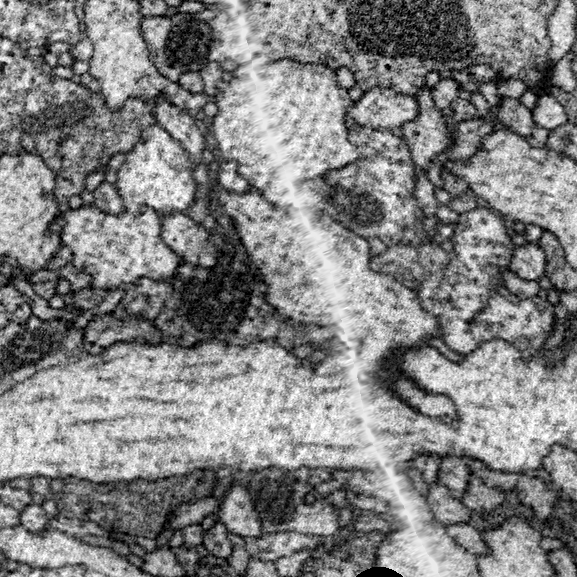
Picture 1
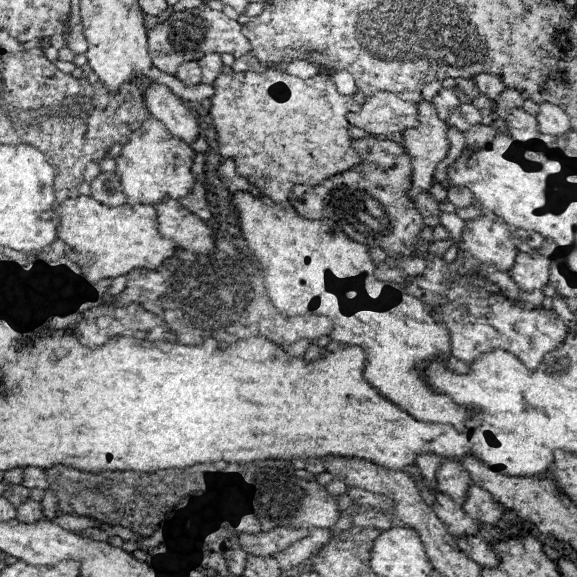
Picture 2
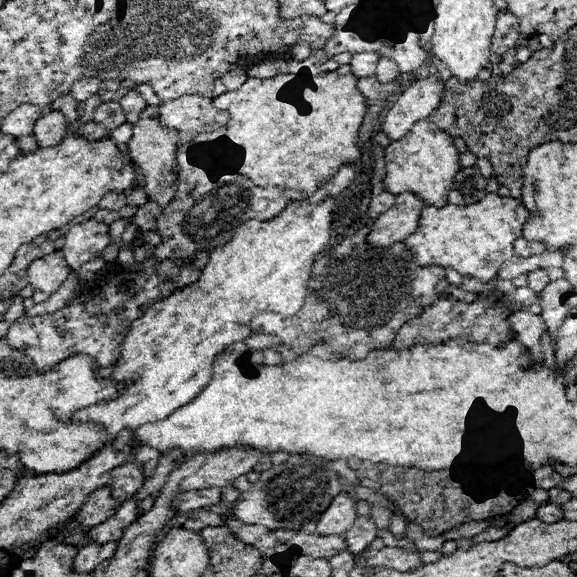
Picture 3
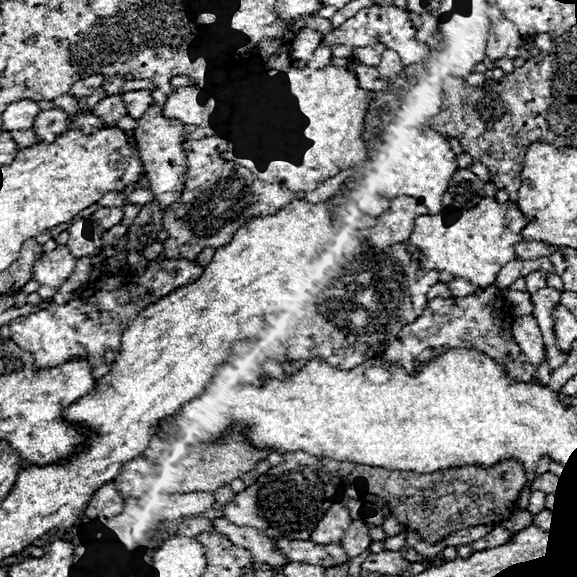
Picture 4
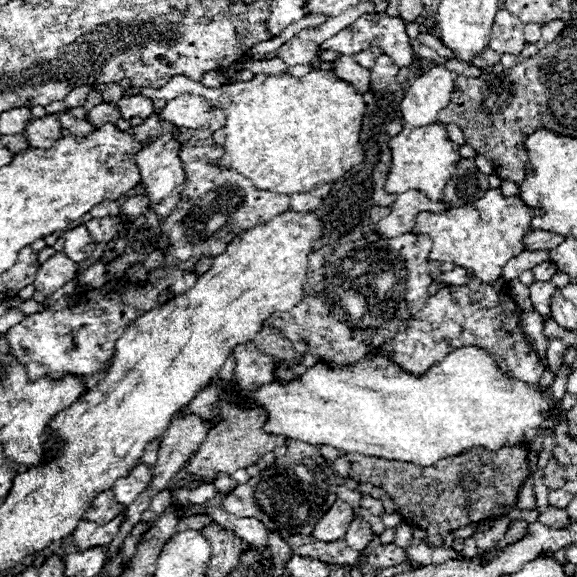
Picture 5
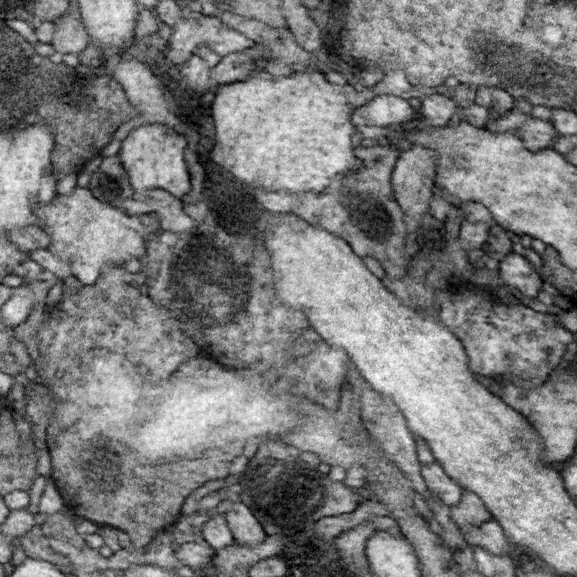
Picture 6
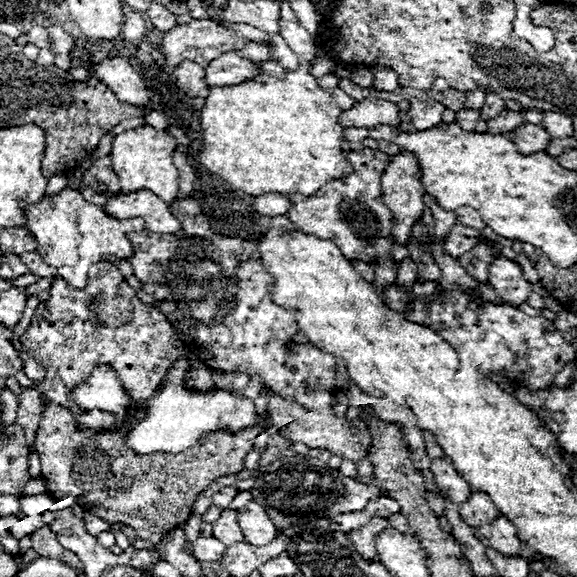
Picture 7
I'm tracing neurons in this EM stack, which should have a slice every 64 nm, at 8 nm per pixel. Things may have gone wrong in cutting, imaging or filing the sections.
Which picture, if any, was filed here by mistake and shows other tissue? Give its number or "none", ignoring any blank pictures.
none

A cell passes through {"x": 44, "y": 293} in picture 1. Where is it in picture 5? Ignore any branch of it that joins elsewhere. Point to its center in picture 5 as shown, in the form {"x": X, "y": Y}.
{"x": 543, "y": 272}

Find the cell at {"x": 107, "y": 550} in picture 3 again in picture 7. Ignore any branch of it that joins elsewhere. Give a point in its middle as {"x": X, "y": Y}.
{"x": 516, "y": 569}

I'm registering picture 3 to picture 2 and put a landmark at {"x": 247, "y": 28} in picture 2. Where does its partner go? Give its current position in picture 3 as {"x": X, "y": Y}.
{"x": 329, "y": 28}

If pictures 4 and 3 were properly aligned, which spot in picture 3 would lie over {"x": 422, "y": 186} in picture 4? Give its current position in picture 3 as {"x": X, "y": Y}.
{"x": 426, "y": 180}

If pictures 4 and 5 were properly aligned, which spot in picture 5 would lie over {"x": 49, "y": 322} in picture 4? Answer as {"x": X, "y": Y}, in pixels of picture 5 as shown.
{"x": 45, "y": 328}

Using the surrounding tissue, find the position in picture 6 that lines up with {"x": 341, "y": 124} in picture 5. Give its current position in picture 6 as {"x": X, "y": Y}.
{"x": 235, "y": 124}

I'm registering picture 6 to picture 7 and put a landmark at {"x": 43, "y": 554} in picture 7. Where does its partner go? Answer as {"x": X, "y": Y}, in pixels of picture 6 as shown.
{"x": 33, "y": 557}

